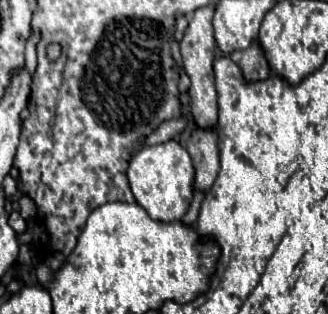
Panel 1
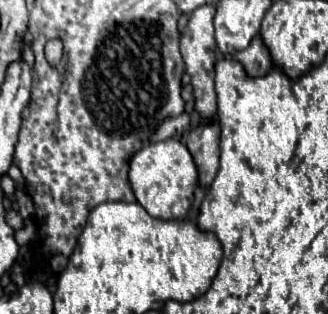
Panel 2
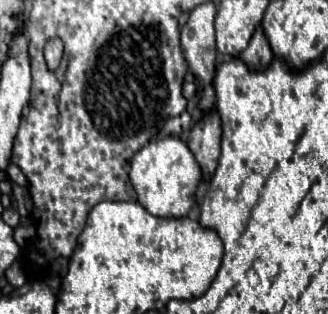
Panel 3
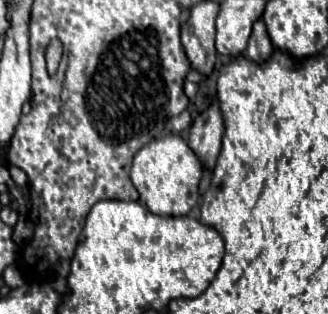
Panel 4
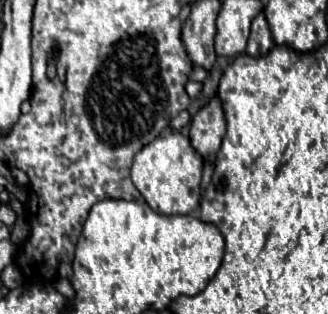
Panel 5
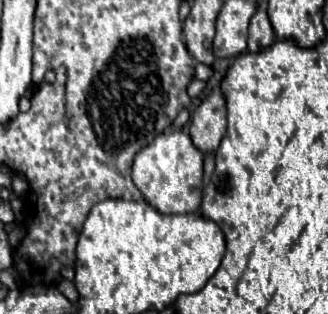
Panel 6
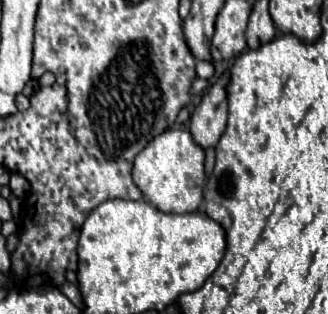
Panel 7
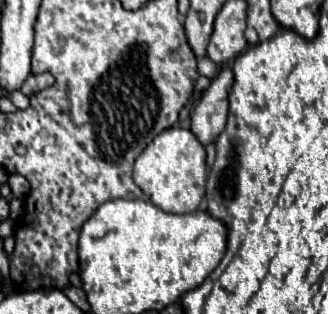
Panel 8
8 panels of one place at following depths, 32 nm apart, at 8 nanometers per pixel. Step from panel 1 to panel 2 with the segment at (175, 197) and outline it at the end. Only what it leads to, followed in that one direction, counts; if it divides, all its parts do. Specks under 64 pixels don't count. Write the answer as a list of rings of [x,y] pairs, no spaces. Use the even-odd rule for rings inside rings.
[[[164,140],[164,142],[148,144],[140,152],[136,152],[136,156],[132,156],[128,178],[130,178],[138,204],[152,218],[180,220],[190,210],[198,172],[196,172],[196,164],[194,164],[188,148],[184,144],[180,144],[178,140]]]

